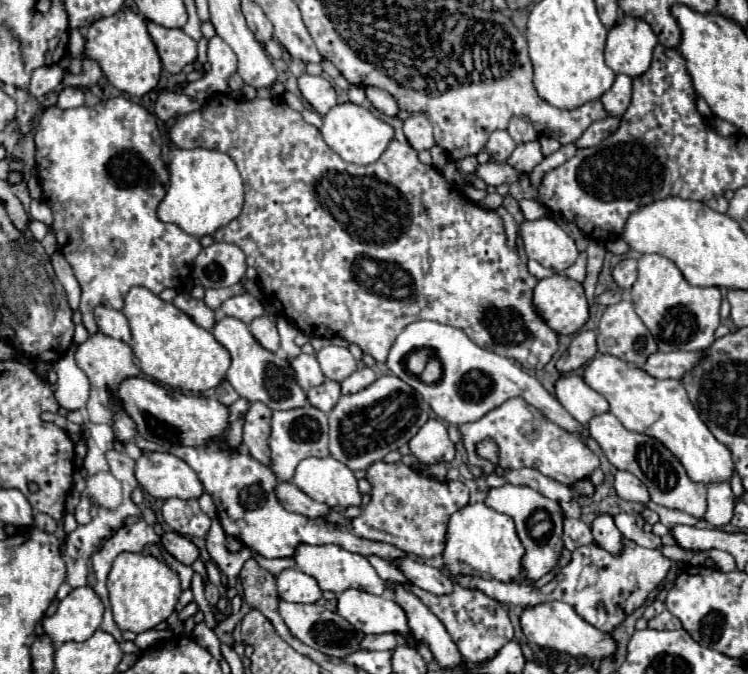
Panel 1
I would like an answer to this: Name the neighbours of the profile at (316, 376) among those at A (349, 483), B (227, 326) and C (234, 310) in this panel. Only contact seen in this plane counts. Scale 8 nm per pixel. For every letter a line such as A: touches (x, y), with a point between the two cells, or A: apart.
A: apart
B: touches (295, 377)
C: apart

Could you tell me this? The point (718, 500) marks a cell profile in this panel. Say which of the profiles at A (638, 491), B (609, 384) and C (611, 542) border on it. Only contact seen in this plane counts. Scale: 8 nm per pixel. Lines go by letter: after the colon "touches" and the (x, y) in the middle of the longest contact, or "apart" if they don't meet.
A: apart
B: touches (717, 480)
C: apart

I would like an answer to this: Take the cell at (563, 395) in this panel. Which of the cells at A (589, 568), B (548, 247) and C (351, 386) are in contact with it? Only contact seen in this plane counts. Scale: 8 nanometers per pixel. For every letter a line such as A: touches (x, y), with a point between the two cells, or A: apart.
A: apart
B: apart
C: apart

